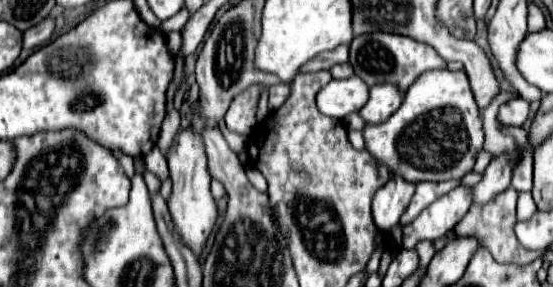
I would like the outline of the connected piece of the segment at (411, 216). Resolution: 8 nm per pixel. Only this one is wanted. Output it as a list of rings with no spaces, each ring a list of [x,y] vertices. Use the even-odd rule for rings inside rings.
[[[423,181],[416,183],[416,191],[412,195],[412,201],[410,201],[406,213],[400,219],[400,225],[412,223],[422,213],[422,209],[426,209],[430,203],[434,203],[436,199],[440,199],[442,195],[446,195],[448,191],[452,191],[458,185],[460,185],[460,181],[440,181],[435,183]]]

